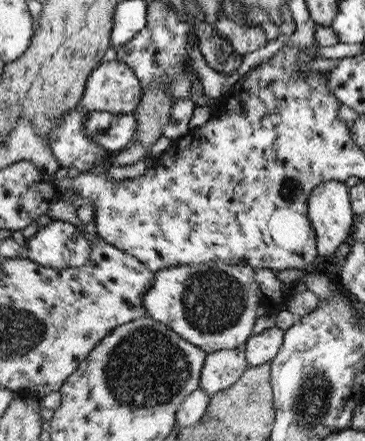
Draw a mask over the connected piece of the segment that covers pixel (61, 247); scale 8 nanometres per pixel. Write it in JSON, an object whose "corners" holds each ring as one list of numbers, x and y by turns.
{"corners":[[57,221,42,227,27,240,25,257,52,269,86,265,91,259,90,245,86,239,76,239,76,229,70,223]]}

